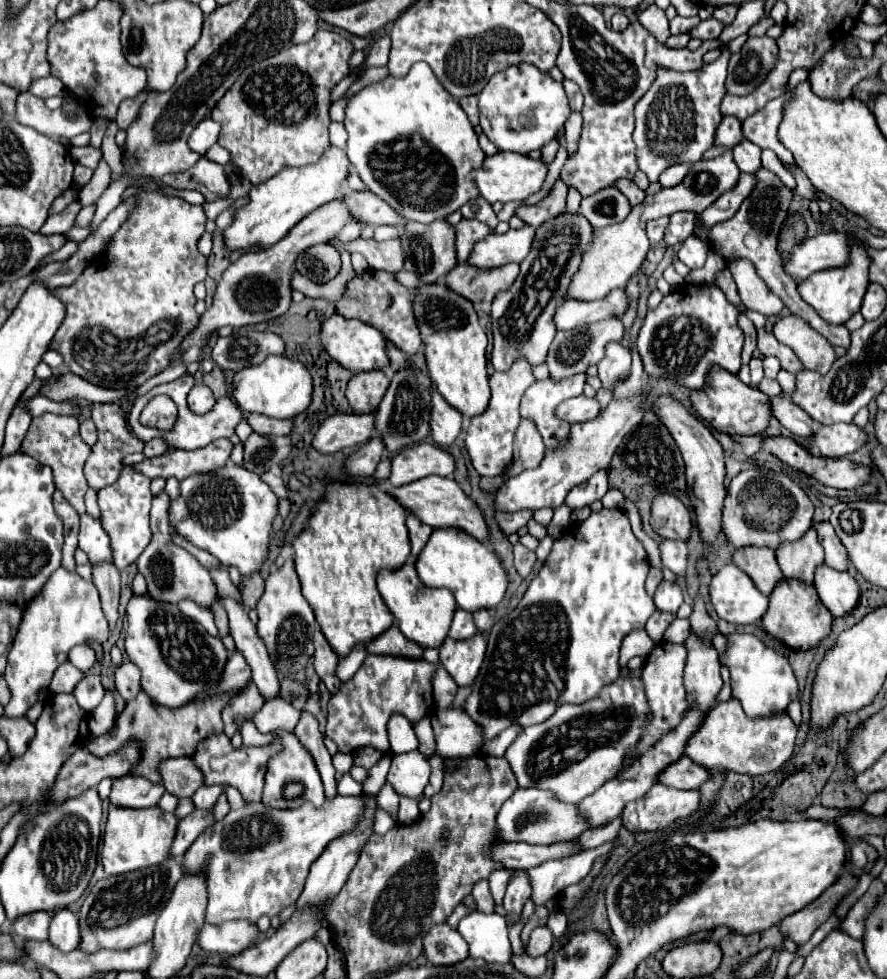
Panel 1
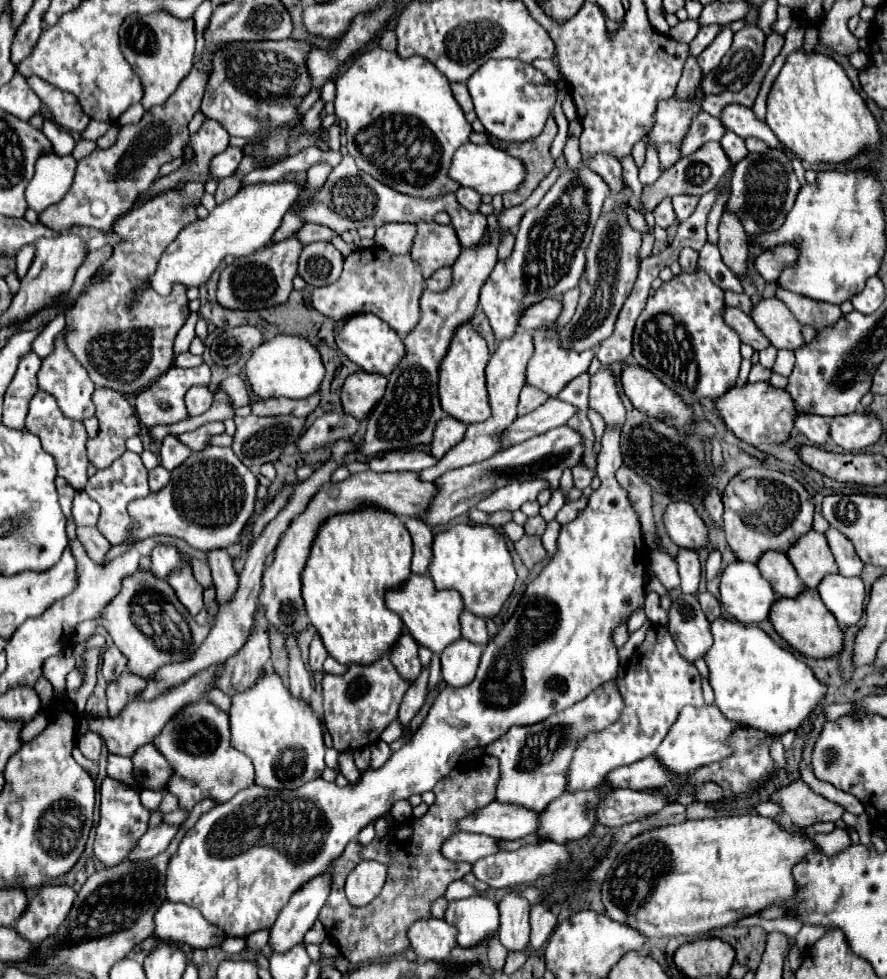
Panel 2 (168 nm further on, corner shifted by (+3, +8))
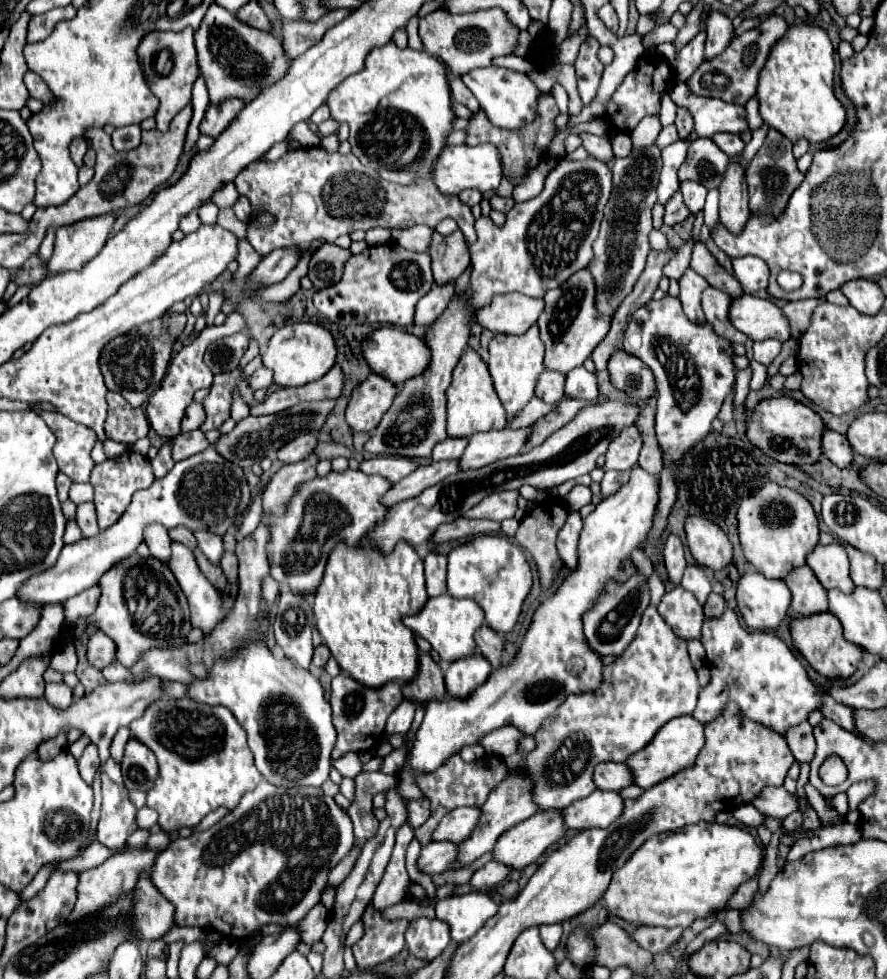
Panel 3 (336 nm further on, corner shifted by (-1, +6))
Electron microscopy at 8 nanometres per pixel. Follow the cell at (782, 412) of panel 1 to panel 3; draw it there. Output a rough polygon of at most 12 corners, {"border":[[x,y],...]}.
{"border":[[826,430],[822,452],[834,464],[852,462],[852,448],[846,436]]}

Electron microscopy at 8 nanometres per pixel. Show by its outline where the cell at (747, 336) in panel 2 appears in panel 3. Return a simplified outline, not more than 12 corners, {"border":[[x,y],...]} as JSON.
{"border":[[708,286],[702,294],[706,320],[716,334],[746,344],[748,336],[730,324],[732,298]]}

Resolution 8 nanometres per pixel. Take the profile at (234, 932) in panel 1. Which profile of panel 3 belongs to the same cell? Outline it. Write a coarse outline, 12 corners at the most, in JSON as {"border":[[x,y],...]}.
{"border":[[148,874],[136,884],[134,922],[140,940],[162,940],[174,906]]}

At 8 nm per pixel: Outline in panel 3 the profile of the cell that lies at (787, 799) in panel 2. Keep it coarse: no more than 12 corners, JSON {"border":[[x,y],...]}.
{"border":[[784,786],[764,790],[752,804],[762,814],[786,818],[800,810]]}

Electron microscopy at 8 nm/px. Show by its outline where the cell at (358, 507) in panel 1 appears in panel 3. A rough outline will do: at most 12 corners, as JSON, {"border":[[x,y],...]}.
{"border":[[338,542],[314,618],[338,666],[378,688],[418,670],[402,624],[428,600],[408,542]]}

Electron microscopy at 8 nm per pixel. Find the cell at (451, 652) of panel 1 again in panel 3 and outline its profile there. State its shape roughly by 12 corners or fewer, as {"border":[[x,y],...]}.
{"border":[[480,652],[450,662],[448,694],[464,698],[484,684],[492,664]]}

